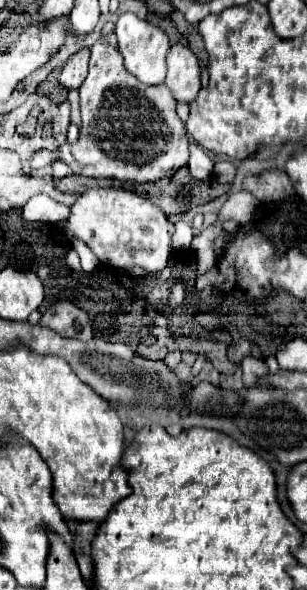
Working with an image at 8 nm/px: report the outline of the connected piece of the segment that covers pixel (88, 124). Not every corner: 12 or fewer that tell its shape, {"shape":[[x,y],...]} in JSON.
{"shape":[[98,39],[82,127],[56,159],[84,177],[158,181],[188,163],[166,85]]}

